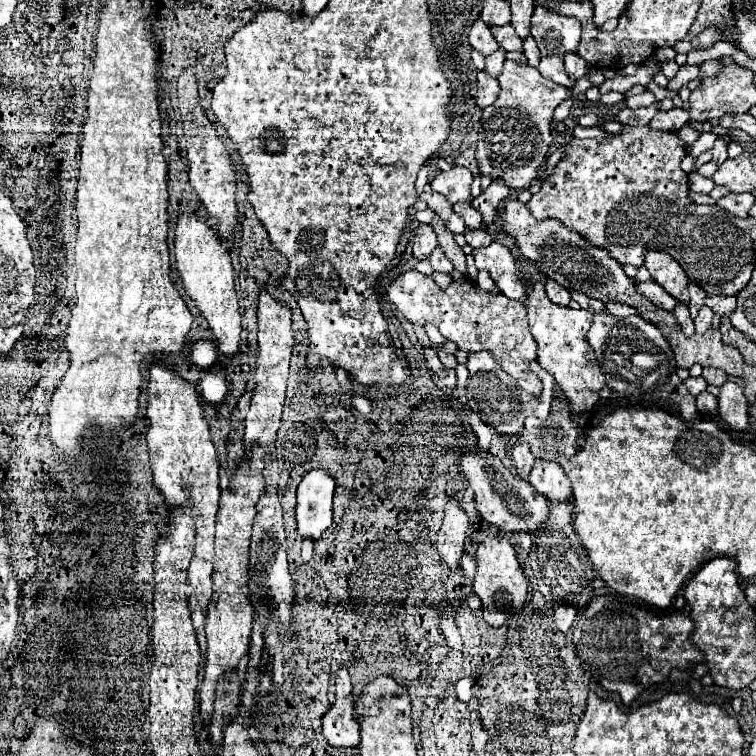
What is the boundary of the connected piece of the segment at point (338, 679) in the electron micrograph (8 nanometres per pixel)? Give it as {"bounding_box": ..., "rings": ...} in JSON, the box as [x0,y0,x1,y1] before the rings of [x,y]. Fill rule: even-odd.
{"bounding_box":[323,667,359,747],"rings":[[[345,667],[335,675],[335,703],[323,715],[323,737],[331,747],[357,747],[359,745],[359,725],[353,713],[351,681]]]}

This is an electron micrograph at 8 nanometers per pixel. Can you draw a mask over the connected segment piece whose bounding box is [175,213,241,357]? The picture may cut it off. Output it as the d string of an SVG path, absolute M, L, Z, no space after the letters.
M183 213L179 217L175 229L175 259L183 289L195 301L203 317L209 321L209 327L217 337L217 349L225 357L233 357L239 351L241 341L241 313L233 283L233 265L219 237L213 233L213 229L205 223L201 215Z

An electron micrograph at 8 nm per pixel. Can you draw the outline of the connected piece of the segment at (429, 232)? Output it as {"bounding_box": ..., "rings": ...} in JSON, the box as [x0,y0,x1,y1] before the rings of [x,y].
{"bounding_box":[413,223,437,259],"rings":[[[421,223],[413,237],[413,255],[417,259],[427,259],[435,247],[437,247],[437,235],[433,233],[433,229],[429,225]]]}

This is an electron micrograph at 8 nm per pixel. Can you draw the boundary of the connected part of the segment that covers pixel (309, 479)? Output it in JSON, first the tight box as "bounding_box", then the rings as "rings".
{"bounding_box":[297,469,335,539],"rings":[[[315,469],[303,475],[297,487],[297,533],[303,539],[321,539],[323,531],[331,525],[335,481],[323,471]]]}

